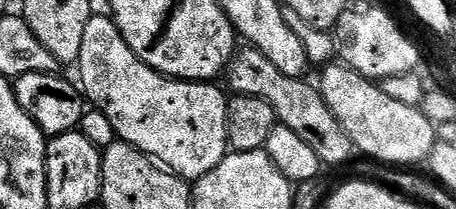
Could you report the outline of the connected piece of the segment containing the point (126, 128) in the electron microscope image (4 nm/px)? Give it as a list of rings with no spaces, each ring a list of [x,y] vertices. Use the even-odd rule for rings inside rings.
[[[93,16],[90,24],[86,24],[78,69],[80,69],[78,82],[87,101],[109,118],[115,130],[115,137],[121,142],[128,142],[138,147],[141,152],[156,159],[173,174],[179,174],[185,180],[201,178],[203,174],[214,169],[224,159],[224,155],[229,153],[229,99],[226,95],[224,96],[216,84],[185,82],[152,70],[128,47],[111,17]]]

